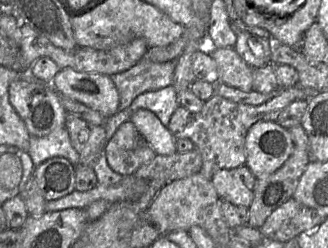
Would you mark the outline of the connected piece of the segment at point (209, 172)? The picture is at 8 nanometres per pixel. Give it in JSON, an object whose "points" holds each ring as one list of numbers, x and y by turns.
{"points":[[298,85,285,88,279,95,256,106,235,103,214,93,210,99,204,102,202,109,193,114,185,128,174,133,174,138,189,139,194,143,195,149,200,152,203,161,201,171,197,174,212,177,218,170,245,166,245,139,249,128,259,121,276,122,285,107,300,99,305,99,305,92]]}

